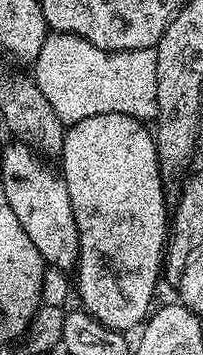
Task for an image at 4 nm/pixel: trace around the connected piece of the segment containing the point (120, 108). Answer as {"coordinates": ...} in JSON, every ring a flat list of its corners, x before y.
{"coordinates":[[49,33,45,36,35,64,35,78,42,89,73,87,74,120,86,119,106,111,123,113,142,121,153,121,157,117,156,60,156,50,151,47,138,51,104,51,78,35]]}

